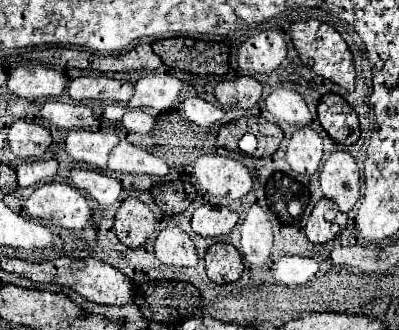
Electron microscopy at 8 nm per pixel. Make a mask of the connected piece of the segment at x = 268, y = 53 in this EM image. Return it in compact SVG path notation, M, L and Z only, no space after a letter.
M276 30L250 36L238 48L238 66L244 72L274 72L286 58L286 40Z

